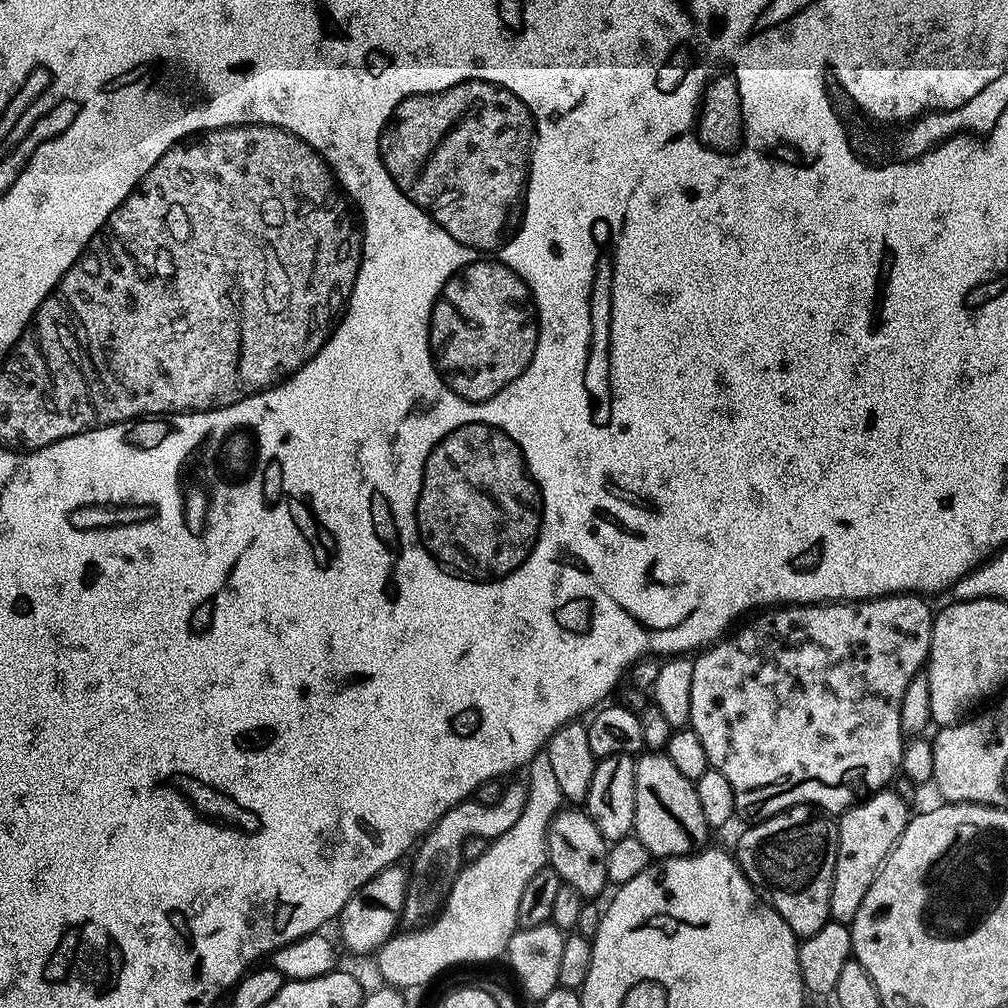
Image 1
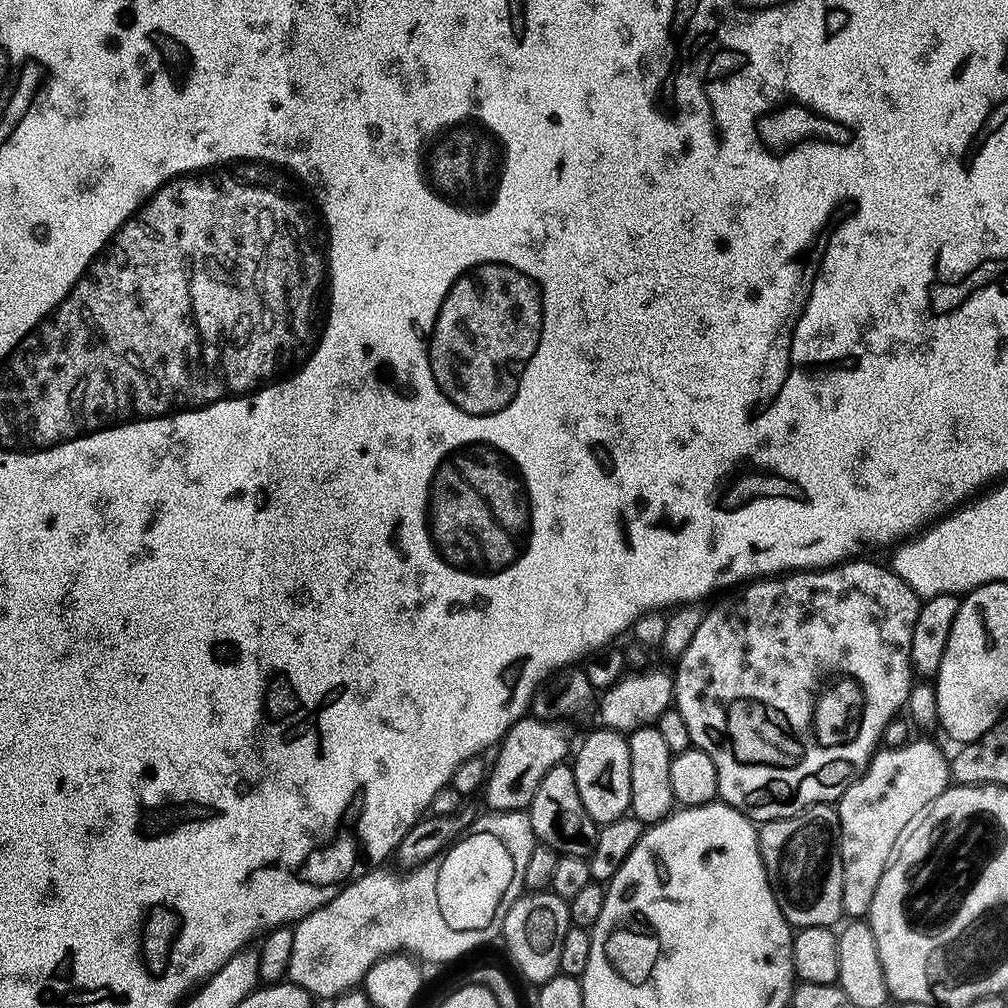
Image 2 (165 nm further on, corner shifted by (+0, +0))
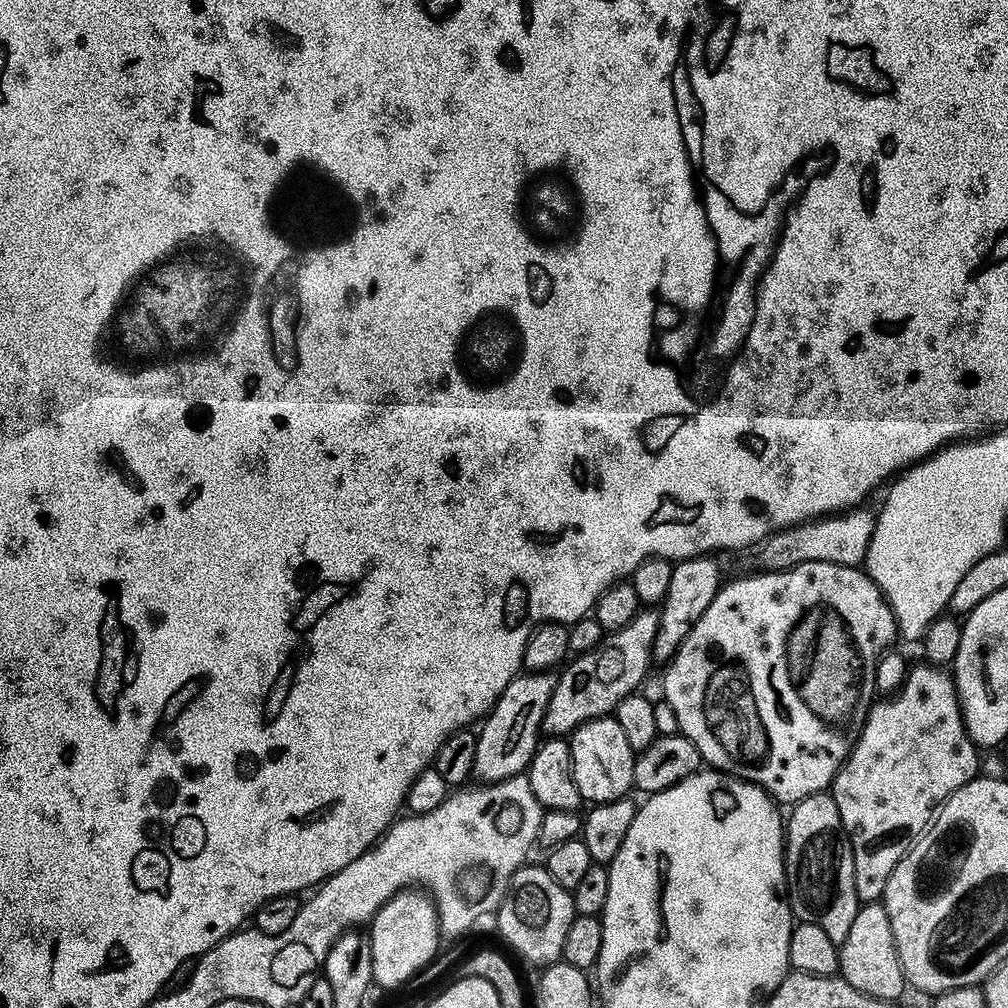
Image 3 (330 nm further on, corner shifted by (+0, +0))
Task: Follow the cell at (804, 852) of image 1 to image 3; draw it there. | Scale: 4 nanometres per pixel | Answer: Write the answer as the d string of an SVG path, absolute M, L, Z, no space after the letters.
M827 791L815 792L791 805L784 826L784 878L788 906L793 917L801 924L813 924L823 930L830 942L841 945L850 934L850 925L862 907L862 902L854 890L854 854L848 841L846 830L842 826L842 814Z

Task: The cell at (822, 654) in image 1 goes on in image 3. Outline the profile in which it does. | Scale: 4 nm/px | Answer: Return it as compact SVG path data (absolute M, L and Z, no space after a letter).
M808 561L805 564L786 568L782 572L765 572L756 570L753 576L744 576L741 580L732 580L721 587L720 593L706 606L706 614L694 622L690 634L678 646L672 659L667 661L664 672L663 699L674 710L678 718L680 732L698 746L701 761L717 772L727 772L751 784L763 788L773 800L784 806L791 806L796 801L815 792L823 792L840 773L840 766L852 753L852 747L860 736L869 710L872 709L877 695L875 682L876 667L881 656L893 647L898 640L896 616L888 605L888 599L878 590L878 586L868 576L863 567L838 565L828 561Z

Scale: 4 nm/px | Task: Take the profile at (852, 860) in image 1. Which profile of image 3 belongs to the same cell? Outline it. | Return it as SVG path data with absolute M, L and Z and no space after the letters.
M920 662L917 668L914 666L907 669L907 676L900 688L889 695L887 698L880 698L872 705L868 712L866 722L862 726L859 738L852 747L852 753L848 759L840 766L840 773L834 777L830 785L830 794L838 806L838 814L842 814L842 826L848 835L848 841L854 854L854 890L861 902L876 902L883 897L886 890L886 882L890 882L890 874L894 874L894 866L912 849L912 845L920 839L928 830L928 825L934 819L934 813L939 809L945 800L954 794L966 782L976 779L982 768L982 756L976 747L976 743L968 737L968 732L964 728L964 715L960 713L960 699L956 696L955 679L943 667L927 662Z

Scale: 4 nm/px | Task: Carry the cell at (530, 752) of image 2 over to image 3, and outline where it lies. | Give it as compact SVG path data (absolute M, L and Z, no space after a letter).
M640 610L628 625L609 631L597 648L569 659L556 676L556 685L546 706L543 731L549 737L564 738L580 724L613 715L618 702L639 689L636 687L647 678L648 667L654 664L652 647L659 622L655 611Z

